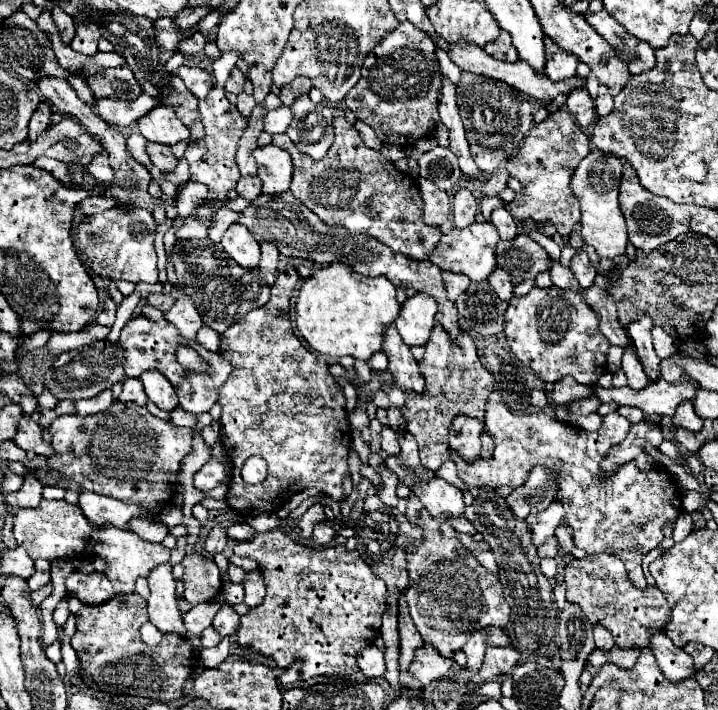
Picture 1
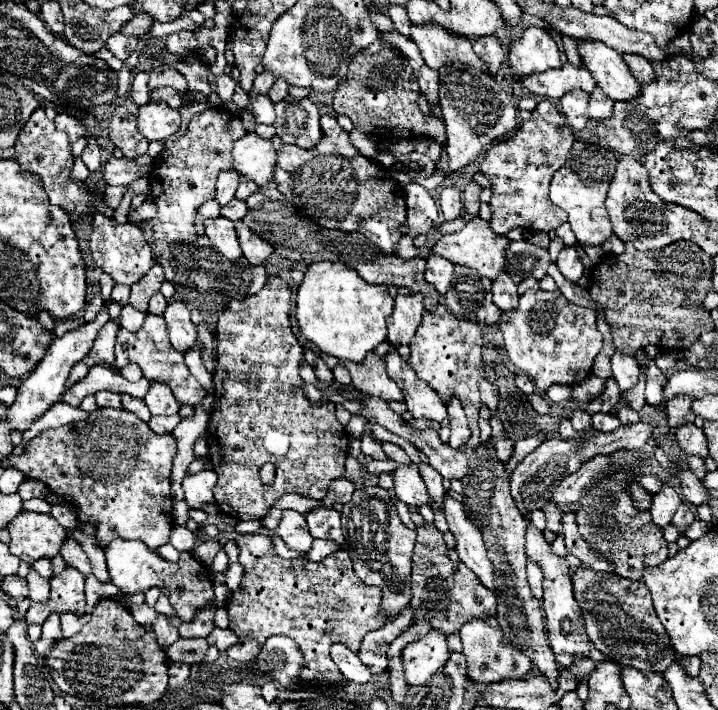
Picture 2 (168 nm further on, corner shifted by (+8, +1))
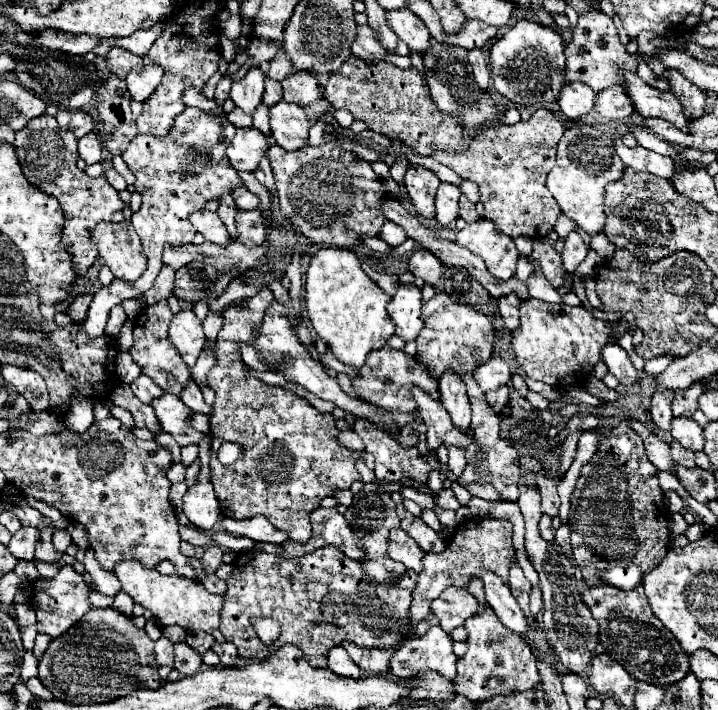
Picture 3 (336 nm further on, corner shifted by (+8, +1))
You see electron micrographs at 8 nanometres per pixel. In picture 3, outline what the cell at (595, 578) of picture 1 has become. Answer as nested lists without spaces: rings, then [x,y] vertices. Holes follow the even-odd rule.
[[[610,584],[588,586],[582,590],[582,600],[600,626],[598,640],[604,646],[606,654],[620,662],[630,672],[630,676],[664,688],[676,680],[682,680],[688,674],[688,654],[682,650],[678,640],[664,628],[664,624],[654,616],[642,586],[630,592],[624,592]]]

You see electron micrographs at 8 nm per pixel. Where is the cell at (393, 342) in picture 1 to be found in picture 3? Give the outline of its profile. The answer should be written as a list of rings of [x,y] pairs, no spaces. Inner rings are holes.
[[[412,388],[410,392],[412,392],[412,398],[418,404],[418,414],[422,416],[422,420],[428,426],[426,436],[428,436],[430,450],[436,450],[440,444],[466,448],[472,442],[464,430],[460,430],[452,424],[448,412],[446,412],[446,408],[442,406],[440,400],[432,398],[422,388]]]

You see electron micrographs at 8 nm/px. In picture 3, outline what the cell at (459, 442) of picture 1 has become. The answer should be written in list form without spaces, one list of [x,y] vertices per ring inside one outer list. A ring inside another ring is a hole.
[[[444,372],[444,376],[438,382],[440,388],[440,400],[444,408],[448,410],[454,426],[460,430],[468,430],[470,426],[470,402],[466,394],[466,384],[460,376],[454,372]]]

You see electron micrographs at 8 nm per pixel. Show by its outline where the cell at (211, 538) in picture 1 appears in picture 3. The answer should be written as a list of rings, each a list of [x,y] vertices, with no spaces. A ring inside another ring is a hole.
[[[210,546],[210,548],[206,548],[204,554],[202,554],[202,558],[200,558],[204,570],[206,570],[206,572],[214,572],[214,570],[222,564],[222,554],[224,554],[224,552],[222,552],[220,546]]]

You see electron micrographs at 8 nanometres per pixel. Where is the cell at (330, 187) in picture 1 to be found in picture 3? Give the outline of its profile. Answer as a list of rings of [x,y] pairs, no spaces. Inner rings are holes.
[[[326,128],[324,138],[320,146],[306,146],[300,152],[284,152],[278,144],[272,144],[268,148],[268,160],[272,164],[272,172],[276,178],[276,190],[280,200],[280,210],[286,218],[292,218],[292,222],[300,228],[300,232],[310,238],[314,244],[328,244],[328,246],[358,246],[362,244],[362,238],[366,236],[380,236],[380,228],[386,222],[386,216],[382,212],[382,198],[388,194],[384,192],[384,182],[380,176],[374,174],[370,162],[360,160],[354,152],[344,150],[340,146],[340,140],[336,134]]]

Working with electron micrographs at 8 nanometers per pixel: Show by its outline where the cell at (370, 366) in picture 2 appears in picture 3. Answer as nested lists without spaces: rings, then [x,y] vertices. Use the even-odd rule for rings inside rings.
[[[384,346],[380,350],[370,352],[368,360],[362,368],[342,364],[338,358],[332,356],[330,350],[324,356],[320,356],[320,360],[328,368],[344,372],[352,380],[352,386],[354,386],[354,390],[360,398],[364,398],[364,400],[388,410],[388,412],[414,412],[414,400],[412,400],[412,394],[410,394],[412,386],[420,386],[420,388],[432,392],[432,396],[438,398],[438,382],[432,380],[428,376],[428,372],[424,372],[424,368],[420,368],[420,364],[416,364],[416,360],[412,356],[404,354],[402,350],[394,350],[390,346]]]

